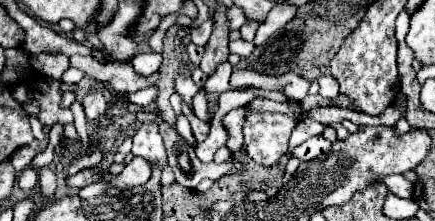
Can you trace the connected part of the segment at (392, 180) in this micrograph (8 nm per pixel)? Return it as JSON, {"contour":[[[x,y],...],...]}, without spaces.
{"contour":[[[388,175],[382,179],[382,183],[386,185],[388,193],[392,193],[396,197],[402,197],[402,199],[412,197],[412,183],[406,181],[402,175]]]}

